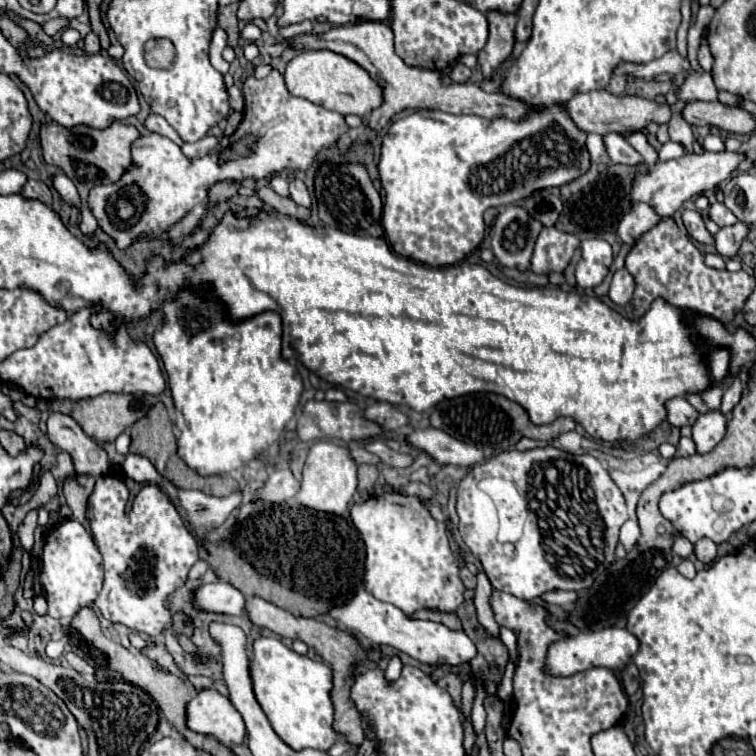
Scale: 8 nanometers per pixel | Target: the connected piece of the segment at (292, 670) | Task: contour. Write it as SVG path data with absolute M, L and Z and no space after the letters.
M260 636L254 640L254 652L250 658L250 674L256 700L268 716L276 734L294 750L316 748L328 750L336 742L332 730L332 672L326 664L300 656L278 638Z

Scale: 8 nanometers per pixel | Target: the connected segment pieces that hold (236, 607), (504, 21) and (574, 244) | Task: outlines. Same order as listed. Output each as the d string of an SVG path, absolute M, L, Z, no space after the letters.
M214 582L214 584L200 584L194 590L192 604L196 610L214 612L214 614L230 614L242 616L244 614L244 594L236 590L228 582Z
M488 12L490 36L486 46L478 52L478 64L482 68L484 78L492 78L502 62L506 62L516 44L516 14L502 14L502 12Z
M542 228L534 246L530 270L534 274L564 272L576 248L580 248L580 240L574 234L566 234L556 228Z

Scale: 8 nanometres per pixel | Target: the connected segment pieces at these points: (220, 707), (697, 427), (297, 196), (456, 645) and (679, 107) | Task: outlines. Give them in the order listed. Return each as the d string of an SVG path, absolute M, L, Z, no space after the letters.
M204 690L186 706L186 724L192 732L206 734L232 748L246 736L240 712L216 690Z
M720 410L700 414L692 426L692 440L698 452L710 452L726 434L726 416Z
M292 180L290 182L290 196L292 200L298 204L298 206L304 206L304 208L312 208L312 198L304 186L302 180Z
M358 590L358 594L352 596L344 606L332 608L328 612L328 616L332 620L336 620L338 624L344 624L350 632L370 638L376 644L392 646L392 648L416 658L422 664L460 664L460 662L468 662L476 656L476 646L462 630L454 632L454 630L446 628L444 624L410 618L400 608L376 600L366 590Z
M676 100L674 104L670 104L672 118L670 118L668 126L670 126L670 140L684 144L684 146L686 146L686 150L690 152L690 150L692 150L694 134L692 134L692 128L688 126L688 122L684 122L684 116L682 116L684 106L686 106L686 102L684 102L684 100Z

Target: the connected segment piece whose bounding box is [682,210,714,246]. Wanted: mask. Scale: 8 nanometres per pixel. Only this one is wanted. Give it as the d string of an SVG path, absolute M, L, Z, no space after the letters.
M684 210L682 212L682 222L688 230L688 234L700 242L700 244L706 244L706 246L714 246L714 236L706 230L706 224L702 220L702 216L696 212L696 210Z

